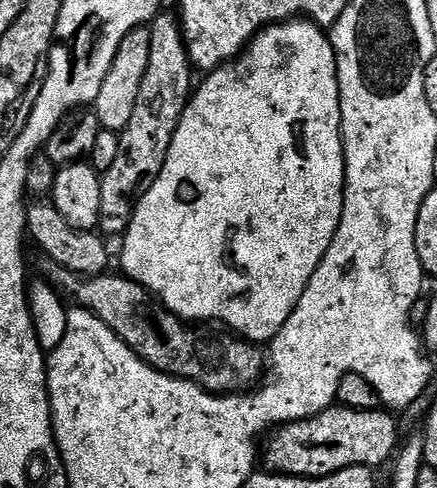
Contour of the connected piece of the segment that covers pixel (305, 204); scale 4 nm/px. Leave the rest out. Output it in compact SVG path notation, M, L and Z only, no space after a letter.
M296 18L294 20L284 20L278 24L268 24L262 32L258 32L254 36L250 44L243 49L242 54L235 57L231 63L215 69L214 72L206 73L204 80L207 81L200 88L198 85L194 89L191 99L187 102L187 109L181 114L179 125L173 134L173 142L169 146L169 154L165 158L165 166L161 170L157 182L153 182L151 189L139 200L138 206L135 207L135 213L131 216L129 226L121 237L121 243L123 243L123 268L121 268L121 272L122 275L128 276L133 282L137 282L146 292L150 292L158 303L162 304L174 316L178 316L180 320L184 322L220 320L227 327L224 329L230 330L234 335L242 339L250 340L256 346L263 346L274 340L281 330L281 326L285 326L285 322L289 322L289 314L293 314L297 302L301 302L301 294L305 294L305 286L309 286L309 278L313 278L317 266L325 258L325 254L337 234L337 226L341 222L341 214L343 213L343 187L347 184L347 171L345 170L345 162L343 161L343 119L341 118L341 106L339 105L339 75L337 74L337 62L335 61L335 47L331 44L330 35L320 28L319 25L314 24L312 20Z

